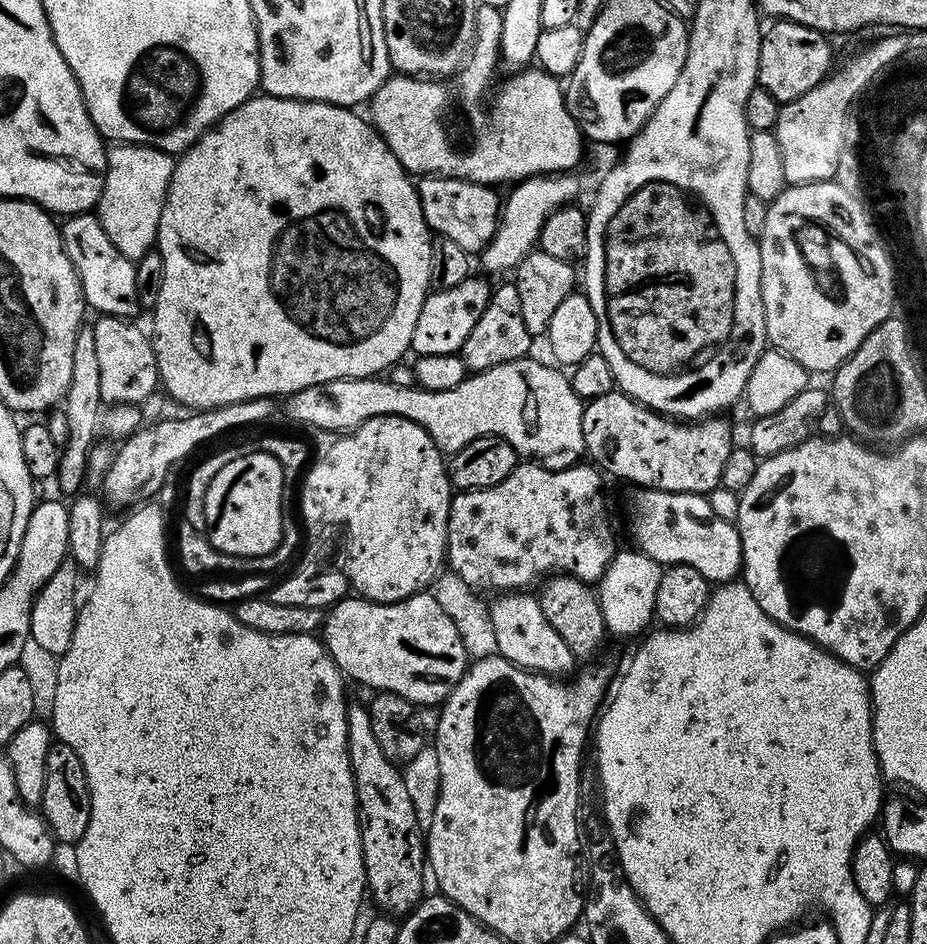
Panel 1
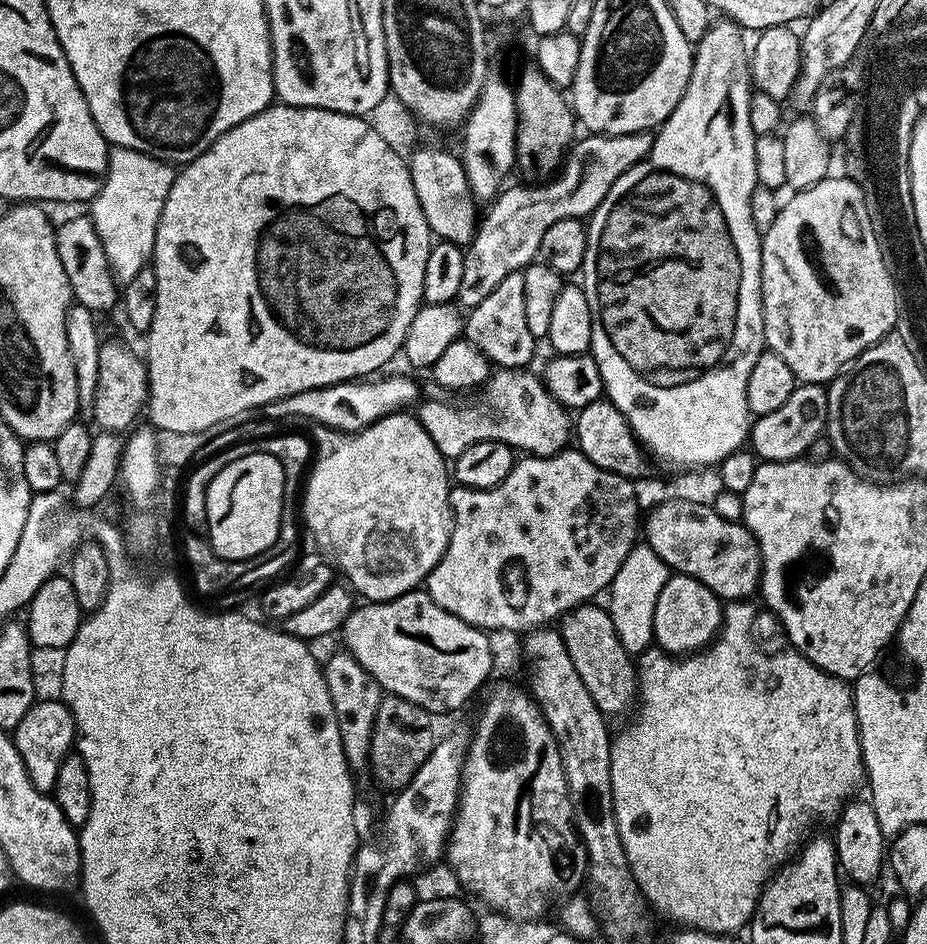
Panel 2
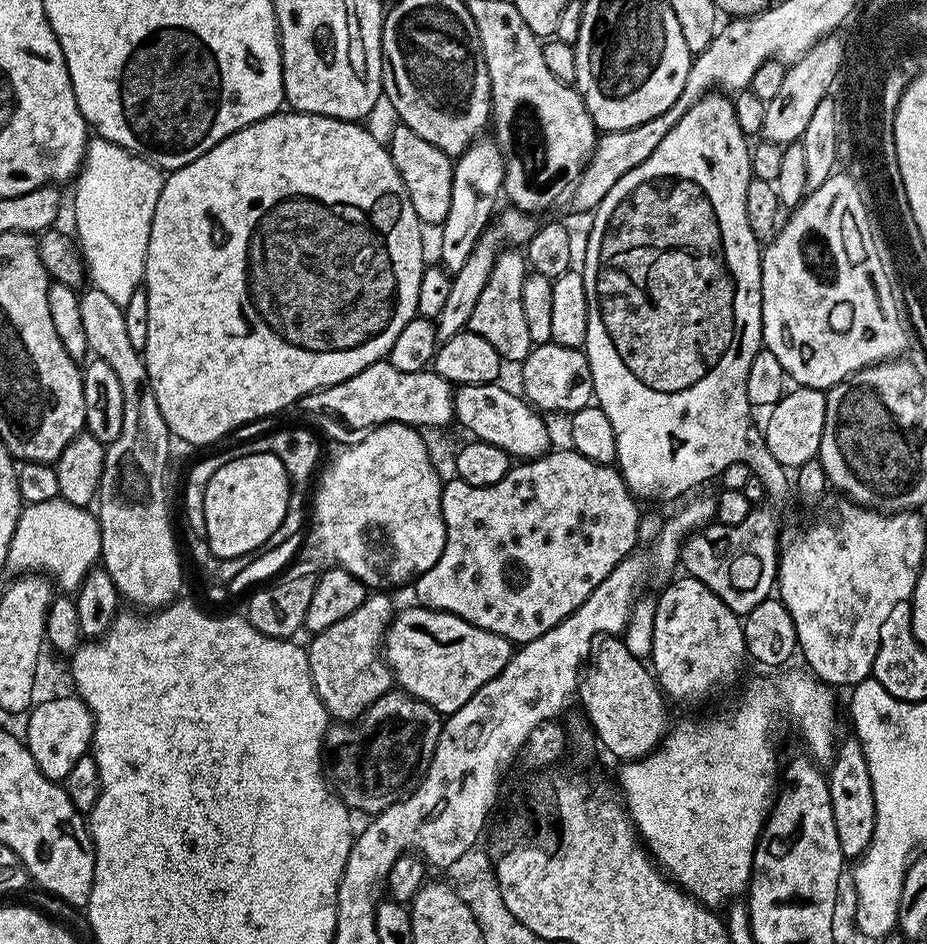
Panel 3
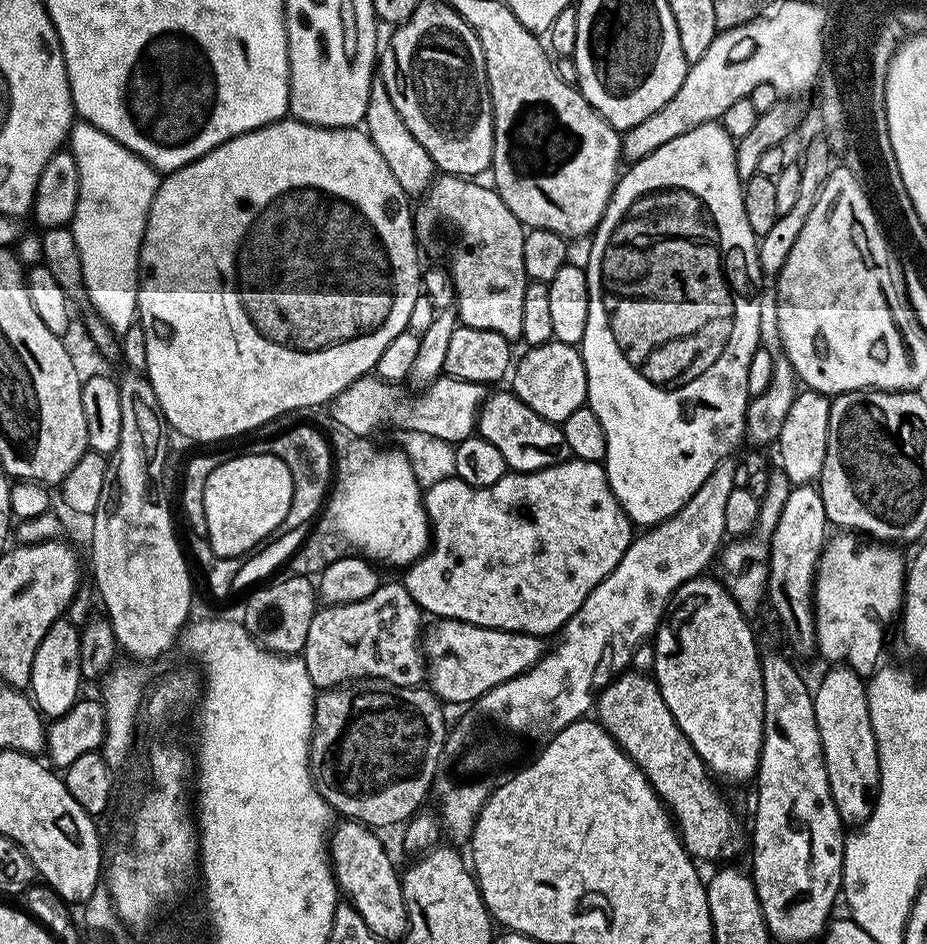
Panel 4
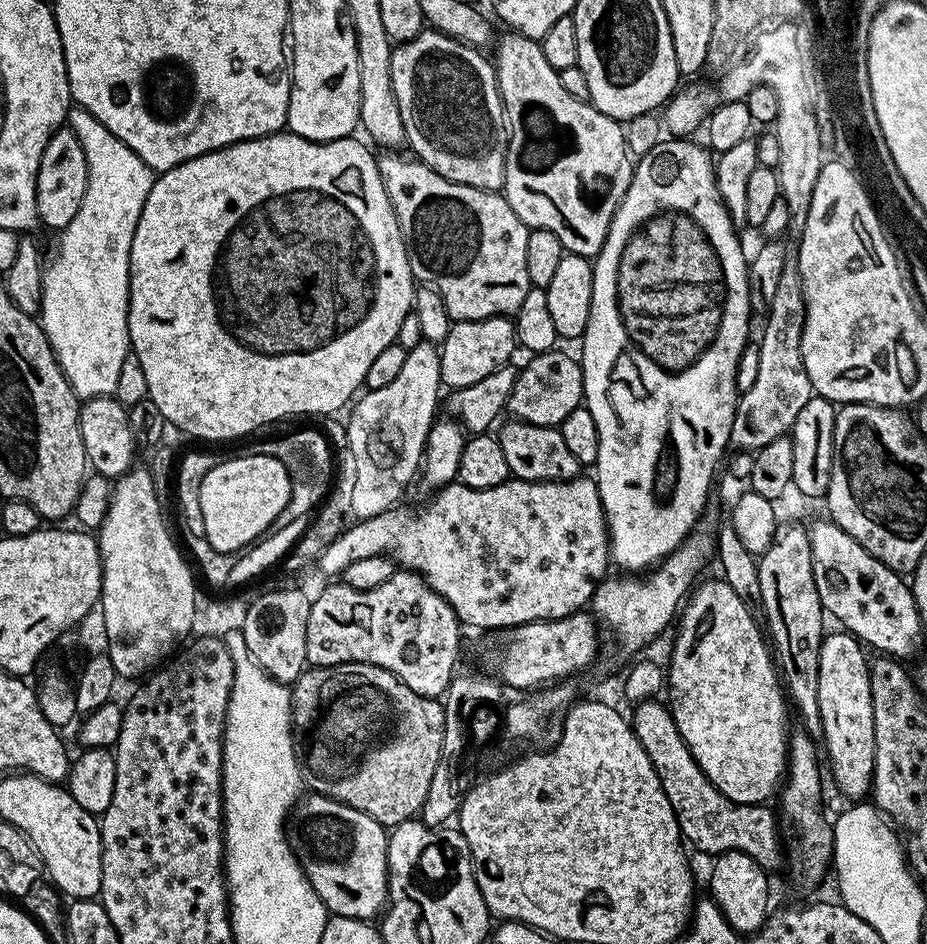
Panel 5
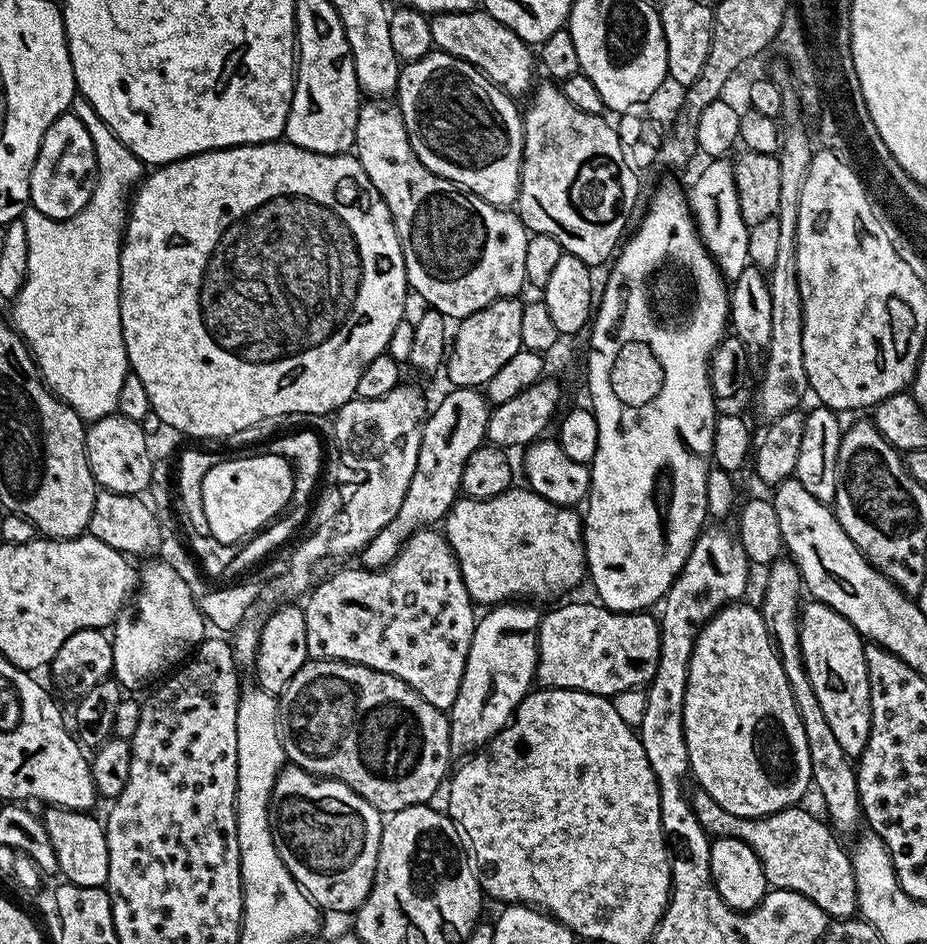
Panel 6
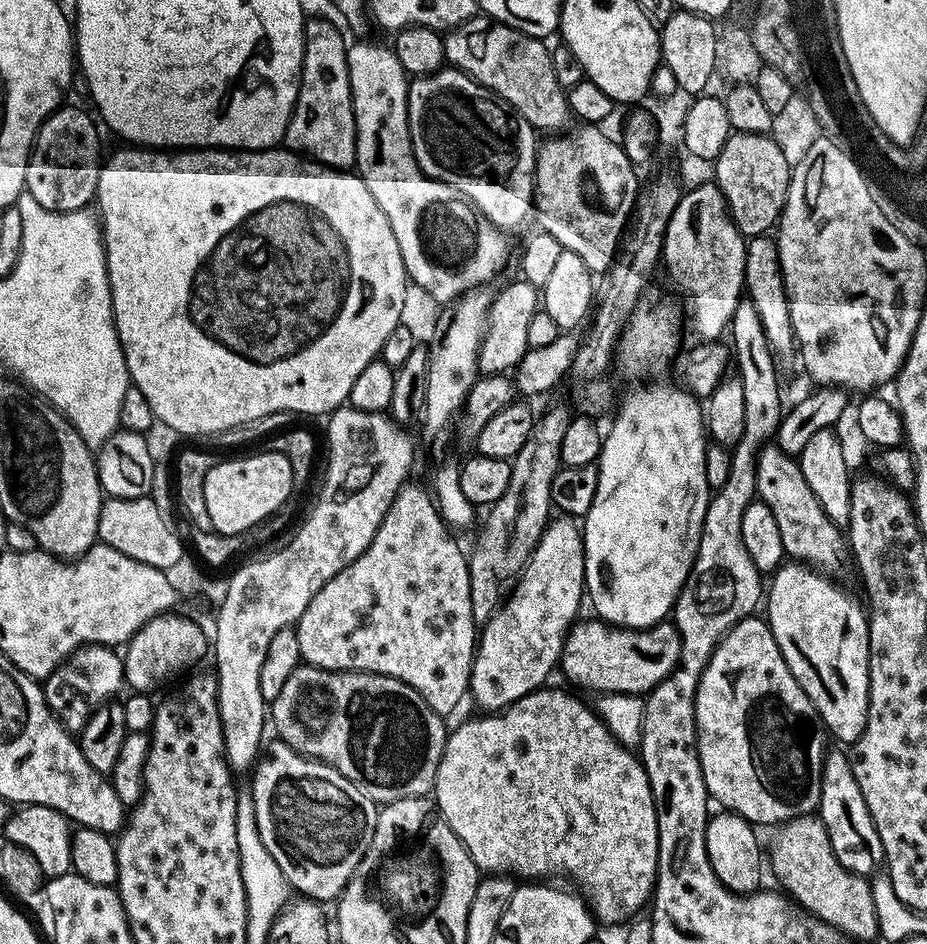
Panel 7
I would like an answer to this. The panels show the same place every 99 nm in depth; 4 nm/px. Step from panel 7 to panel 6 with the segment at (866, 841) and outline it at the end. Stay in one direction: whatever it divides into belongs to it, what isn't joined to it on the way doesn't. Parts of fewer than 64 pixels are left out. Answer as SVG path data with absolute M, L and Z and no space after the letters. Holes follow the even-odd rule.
M781 558L769 565L767 572L768 578L760 609L766 622L767 632L772 638L773 648L779 654L779 661L782 662L782 670L785 671L786 680L790 684L795 705L798 706L799 717L802 718L805 727L810 749L813 785L816 791L818 790L830 816L829 825L840 834L852 832L862 822L855 767L831 733L830 724L822 712L813 686L810 685L810 678L806 674L804 660L801 658L799 606L803 580L800 577L800 570L791 559Z

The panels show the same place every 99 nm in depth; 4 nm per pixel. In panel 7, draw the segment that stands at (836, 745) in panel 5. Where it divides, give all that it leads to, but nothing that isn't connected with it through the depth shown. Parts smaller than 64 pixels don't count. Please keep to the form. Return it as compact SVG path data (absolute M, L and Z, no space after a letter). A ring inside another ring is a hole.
M785 562L781 564L775 572L771 573L770 580L772 580L772 585L769 588L767 585L766 588L766 604L768 600L766 619L768 621L768 629L774 634L774 638L778 642L778 650L782 650L782 658L786 662L786 666L790 666L790 674L794 674L798 686L802 686L802 690L810 698L813 706L816 707L817 714L824 721L825 729L831 735L833 732L841 740L841 745L851 746L855 744L856 739L862 734L862 730L866 726L866 718L868 717L868 616L862 604L862 609L860 609L859 602L846 589L839 588L834 581L827 580L826 577L828 576L821 574L815 567L803 562Z

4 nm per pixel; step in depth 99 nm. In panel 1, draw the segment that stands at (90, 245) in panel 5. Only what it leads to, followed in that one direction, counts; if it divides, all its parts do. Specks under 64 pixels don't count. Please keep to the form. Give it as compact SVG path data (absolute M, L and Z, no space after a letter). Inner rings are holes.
M117 143L109 151L108 172L104 176L98 215L111 234L111 240L133 262L156 248L158 226L175 169L176 160L169 153L146 144Z

